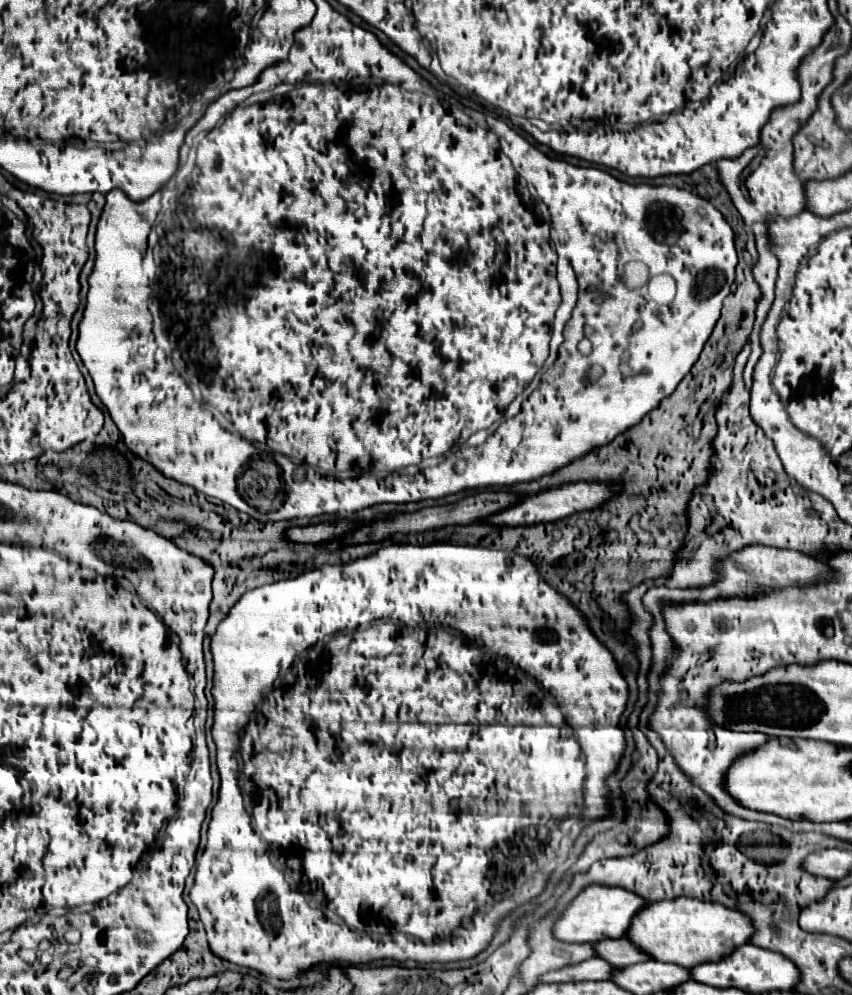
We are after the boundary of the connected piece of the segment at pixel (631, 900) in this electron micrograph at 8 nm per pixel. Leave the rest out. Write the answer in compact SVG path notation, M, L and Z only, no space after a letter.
M588 885L554 923L554 933L566 943L596 943L602 939L626 937L632 919L648 907L648 901L632 891L610 885Z

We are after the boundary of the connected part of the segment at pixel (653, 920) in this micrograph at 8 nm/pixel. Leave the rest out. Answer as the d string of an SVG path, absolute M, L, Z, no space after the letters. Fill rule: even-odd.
M678 897L650 905L650 909L646 909L646 913L634 921L634 929L630 929L628 939L634 941L640 949L646 949L646 953L658 961L678 963L692 969L694 965L728 957L736 947L750 943L752 935L754 923L750 917L746 917L746 913L724 907L722 903Z

